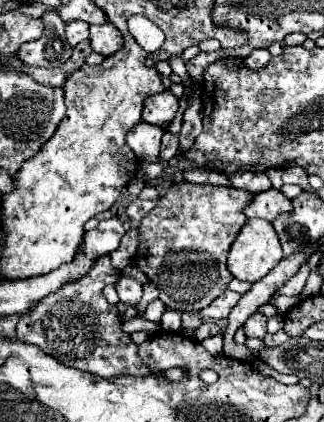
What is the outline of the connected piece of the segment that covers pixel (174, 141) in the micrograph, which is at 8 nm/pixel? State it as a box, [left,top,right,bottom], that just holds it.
[160,131,178,161]

